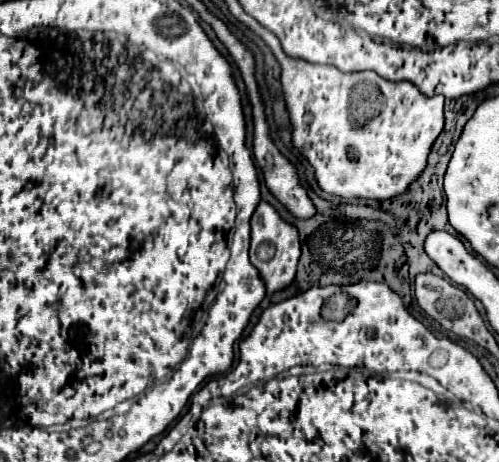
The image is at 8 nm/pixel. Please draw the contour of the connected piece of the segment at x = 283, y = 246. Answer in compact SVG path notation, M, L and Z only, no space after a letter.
M261 202L251 218L251 264L259 270L259 276L263 284L267 284L267 294L273 294L277 290L287 288L297 272L301 246L299 246L299 234L295 226L281 220L281 216L275 212L275 208L267 202Z

